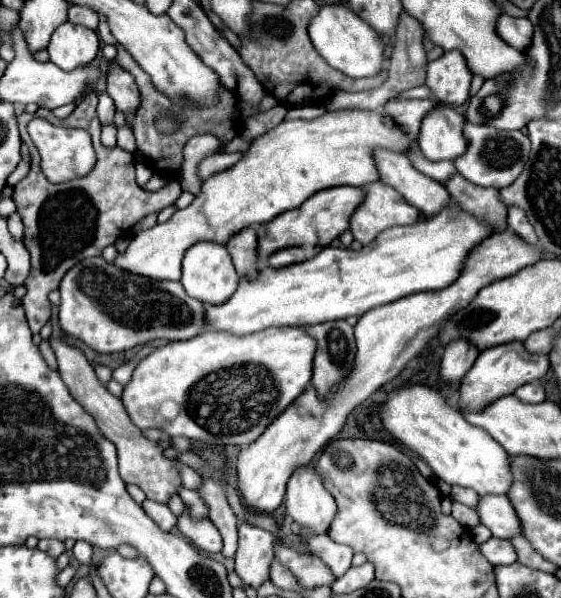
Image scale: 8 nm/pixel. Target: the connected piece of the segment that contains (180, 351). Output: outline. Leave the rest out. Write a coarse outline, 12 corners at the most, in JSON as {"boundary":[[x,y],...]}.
{"boundary":[[303,327],[209,329],[141,359],[139,429],[253,443],[307,389]]}

